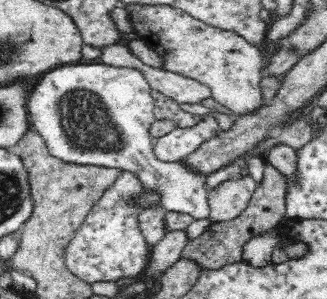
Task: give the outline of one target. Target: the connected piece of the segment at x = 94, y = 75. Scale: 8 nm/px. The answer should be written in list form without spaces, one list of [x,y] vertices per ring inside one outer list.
[[[76,62],[56,67],[40,78],[26,102],[30,126],[44,139],[48,152],[64,163],[119,168],[133,172],[148,189],[160,193],[163,207],[170,212],[181,212],[193,216],[195,220],[209,218],[209,190],[205,188],[207,175],[194,172],[182,161],[160,161],[153,151],[154,137],[150,127],[156,122],[154,98],[149,82],[136,68],[116,67],[104,63]]]

